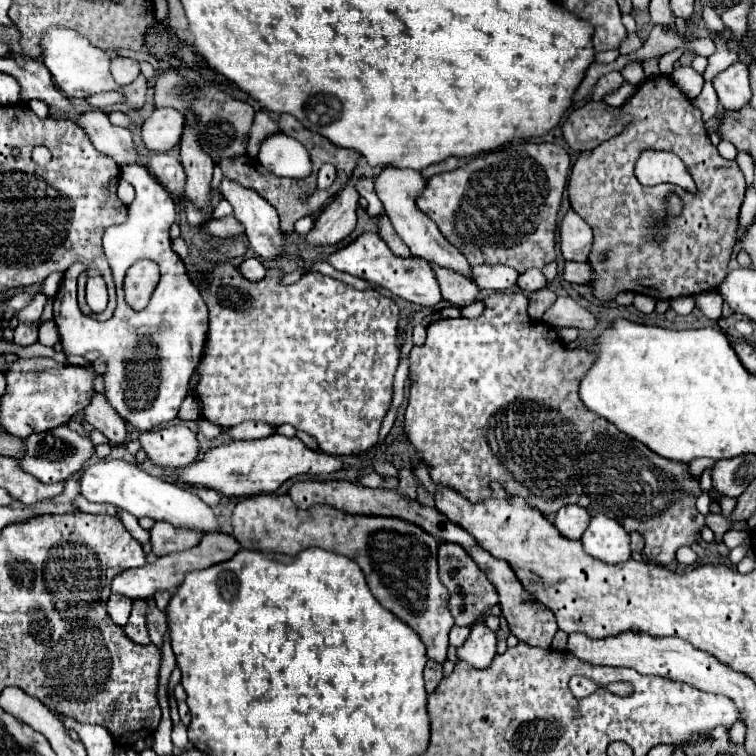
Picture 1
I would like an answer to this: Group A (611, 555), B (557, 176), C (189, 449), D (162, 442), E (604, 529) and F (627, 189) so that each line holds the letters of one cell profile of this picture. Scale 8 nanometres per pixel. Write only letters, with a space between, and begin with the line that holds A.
A E
B
C D
F

